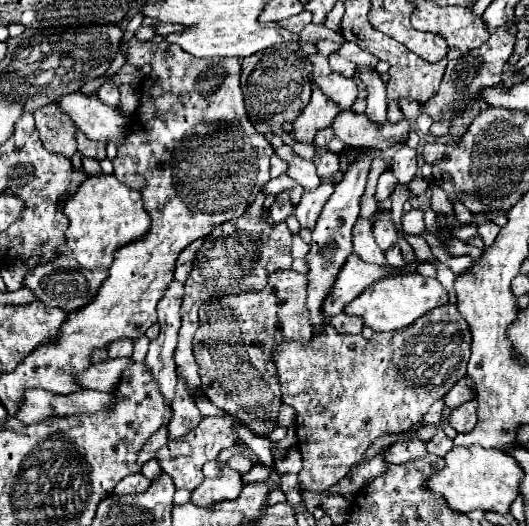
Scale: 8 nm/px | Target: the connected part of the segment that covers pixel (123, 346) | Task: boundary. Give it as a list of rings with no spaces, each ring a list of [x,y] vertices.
[[[122,338],[122,340],[116,340],[114,344],[110,344],[108,348],[108,356],[110,358],[130,358],[134,352],[134,340],[132,338]]]

